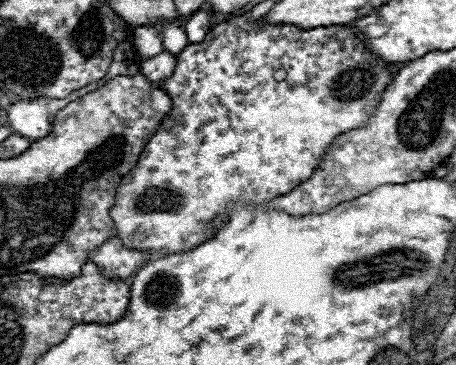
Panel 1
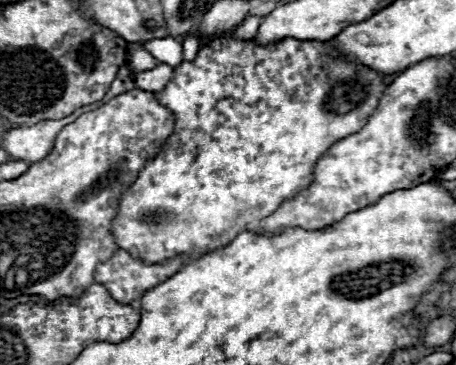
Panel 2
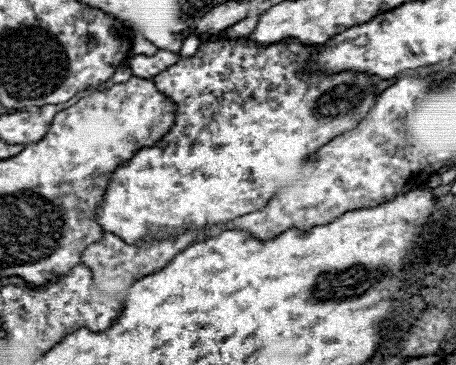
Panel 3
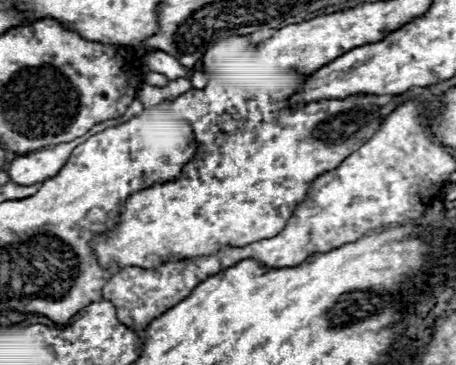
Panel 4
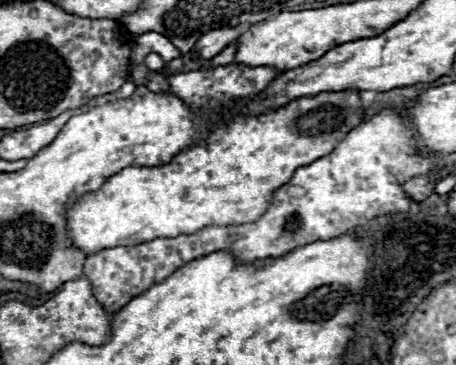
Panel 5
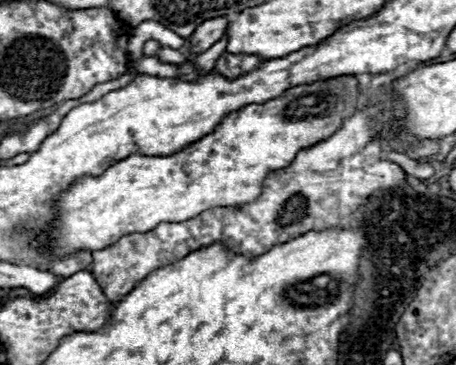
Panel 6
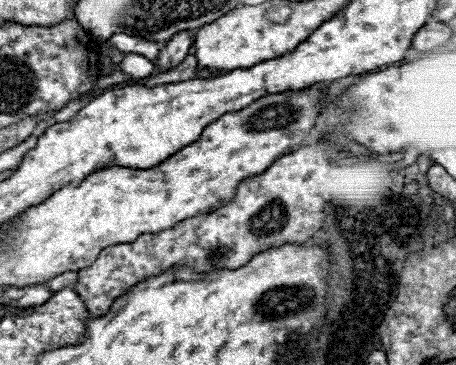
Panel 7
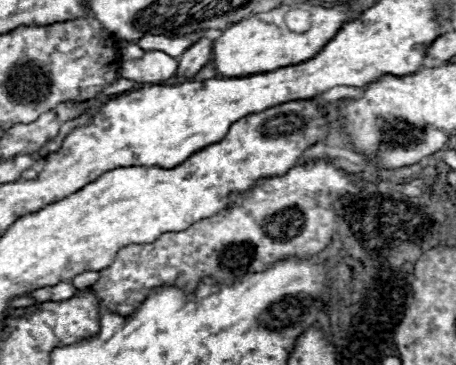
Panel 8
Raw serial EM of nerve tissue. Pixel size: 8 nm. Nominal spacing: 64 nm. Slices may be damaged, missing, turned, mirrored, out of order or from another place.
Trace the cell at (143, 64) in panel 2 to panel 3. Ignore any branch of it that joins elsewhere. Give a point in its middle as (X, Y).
(140, 46)

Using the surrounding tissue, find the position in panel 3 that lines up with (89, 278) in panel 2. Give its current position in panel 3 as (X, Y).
(79, 263)

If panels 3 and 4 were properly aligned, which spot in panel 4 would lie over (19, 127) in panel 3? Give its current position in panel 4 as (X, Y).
(35, 166)

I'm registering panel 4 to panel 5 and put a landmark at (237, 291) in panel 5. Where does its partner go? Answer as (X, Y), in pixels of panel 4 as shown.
(257, 305)

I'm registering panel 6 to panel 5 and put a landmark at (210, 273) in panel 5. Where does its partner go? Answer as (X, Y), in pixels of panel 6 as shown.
(216, 258)

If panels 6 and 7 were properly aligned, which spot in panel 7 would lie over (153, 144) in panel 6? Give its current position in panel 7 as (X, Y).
(129, 157)

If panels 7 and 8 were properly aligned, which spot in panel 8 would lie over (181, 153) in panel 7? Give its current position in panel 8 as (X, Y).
(202, 155)

